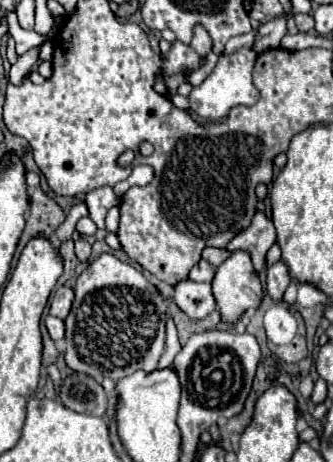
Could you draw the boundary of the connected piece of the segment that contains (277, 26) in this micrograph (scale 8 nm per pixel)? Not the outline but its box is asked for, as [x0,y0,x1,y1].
[253,16,287,54]

